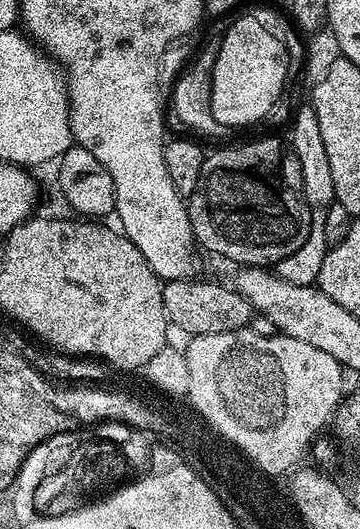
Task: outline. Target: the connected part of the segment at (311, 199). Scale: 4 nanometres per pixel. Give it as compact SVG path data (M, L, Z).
M303 104L303 107L296 112L295 123L291 126L289 146L297 156L297 164L301 164L303 195L307 205L315 213L312 213L311 216L311 231L305 240L305 244L301 244L301 248L297 248L297 252L293 252L293 256L289 256L277 264L277 273L280 278L289 280L289 284L314 286L319 281L321 264L329 249L325 240L325 216L322 211L328 210L336 201L335 189L333 188L333 171L329 169L329 156L325 156L325 140L321 140L321 127L317 125L315 109L311 105Z

